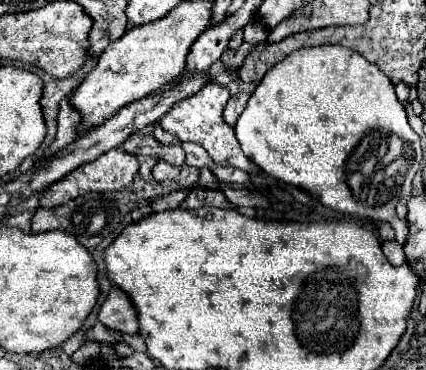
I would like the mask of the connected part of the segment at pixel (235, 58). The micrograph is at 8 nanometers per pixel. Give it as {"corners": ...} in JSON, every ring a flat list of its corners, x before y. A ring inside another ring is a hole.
{"corners":[[242,42,242,46,236,48,236,50,226,48,226,50,224,50,224,56,222,56,222,62,224,62,228,68,236,68,236,70,238,70,238,68,242,66,246,54,248,54,252,48,254,48,254,46,248,44,248,42]]}

